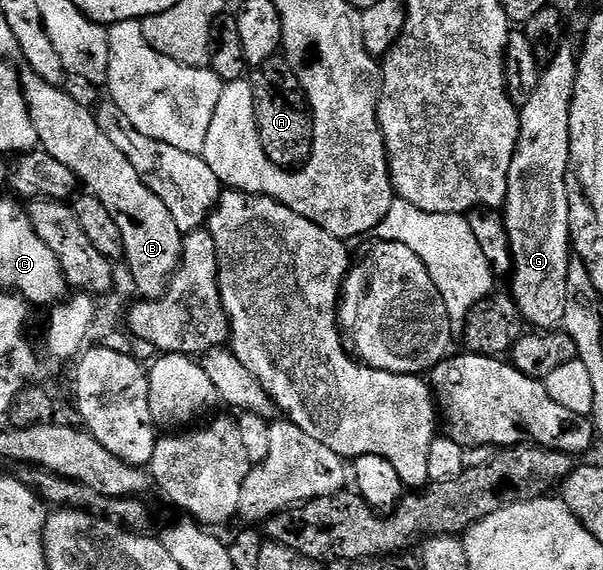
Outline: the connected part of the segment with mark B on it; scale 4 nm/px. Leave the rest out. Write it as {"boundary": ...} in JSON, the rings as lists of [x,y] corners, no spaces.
{"boundary":[[[31,69],[20,71],[20,84],[24,86],[26,105],[34,121],[39,146],[50,153],[50,157],[62,161],[83,186],[84,183],[88,186],[85,187],[87,194],[98,197],[108,212],[116,216],[124,245],[123,258],[128,259],[132,283],[143,298],[156,299],[180,265],[185,232],[174,225],[170,209],[166,209],[159,197],[150,193],[142,177],[138,177],[138,169],[126,161],[126,153],[117,149],[110,137],[98,129],[98,121],[91,110],[87,111],[74,96],[67,95],[63,86],[46,82]]]}

